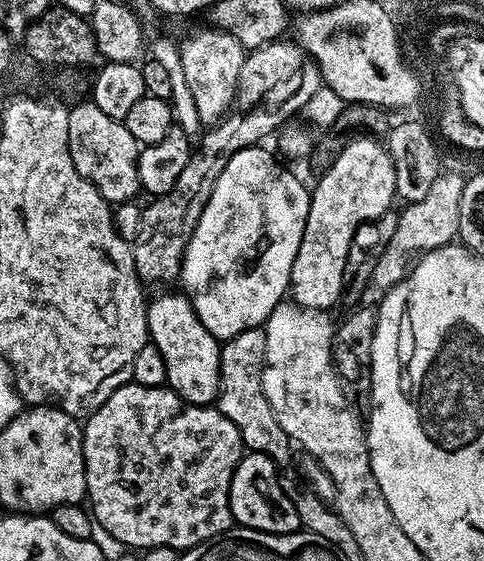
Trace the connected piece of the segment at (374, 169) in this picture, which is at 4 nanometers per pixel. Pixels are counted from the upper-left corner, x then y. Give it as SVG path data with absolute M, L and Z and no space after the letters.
M374 138L351 140L346 149L332 162L330 168L321 173L318 185L313 185L310 193L308 222L304 226L304 238L300 250L296 250L296 262L292 262L290 291L293 303L305 308L333 309L333 304L344 296L344 262L348 258L348 246L352 246L352 234L364 222L374 220L380 214L391 211L396 200L396 170L387 145Z

